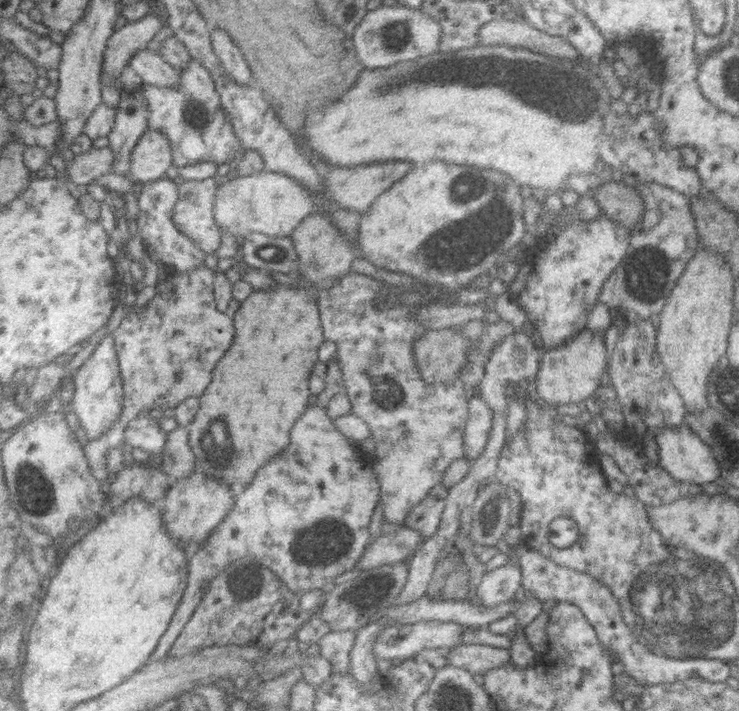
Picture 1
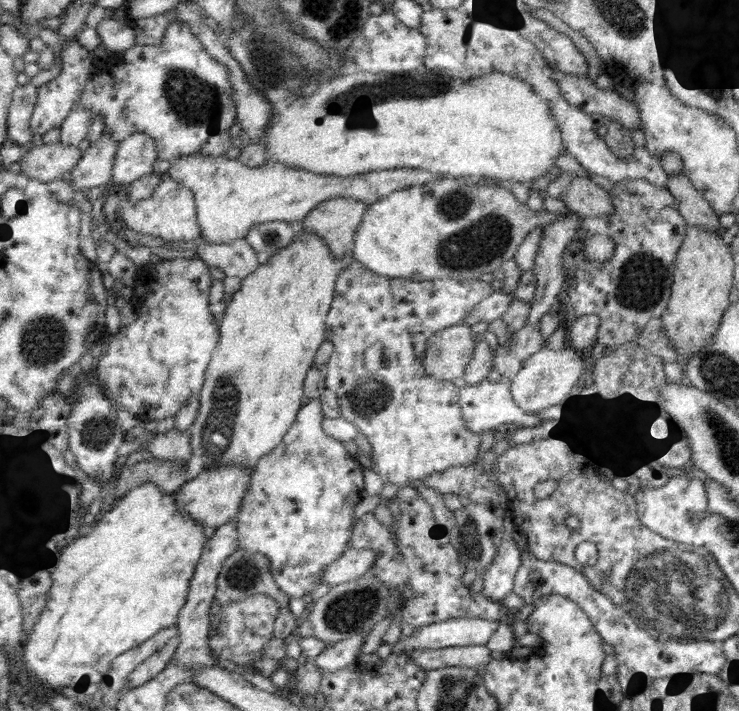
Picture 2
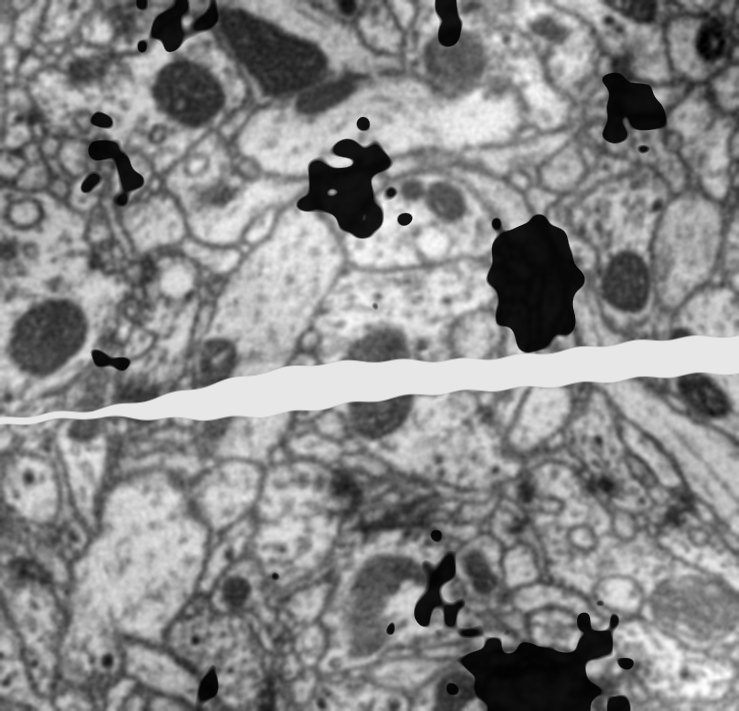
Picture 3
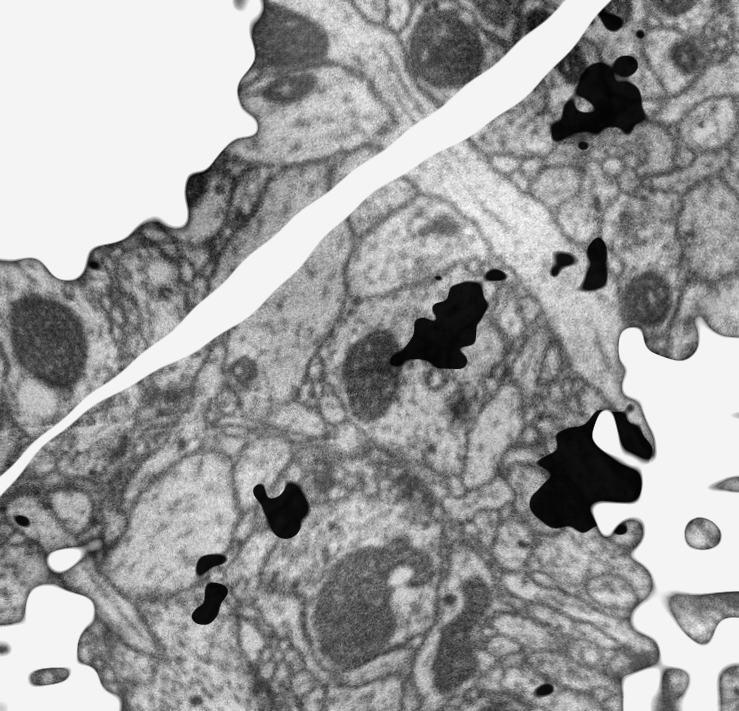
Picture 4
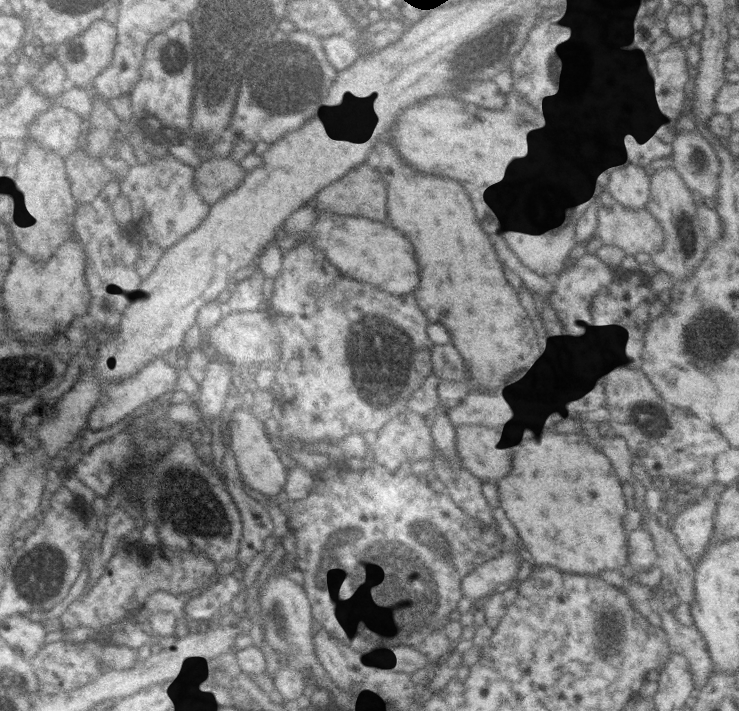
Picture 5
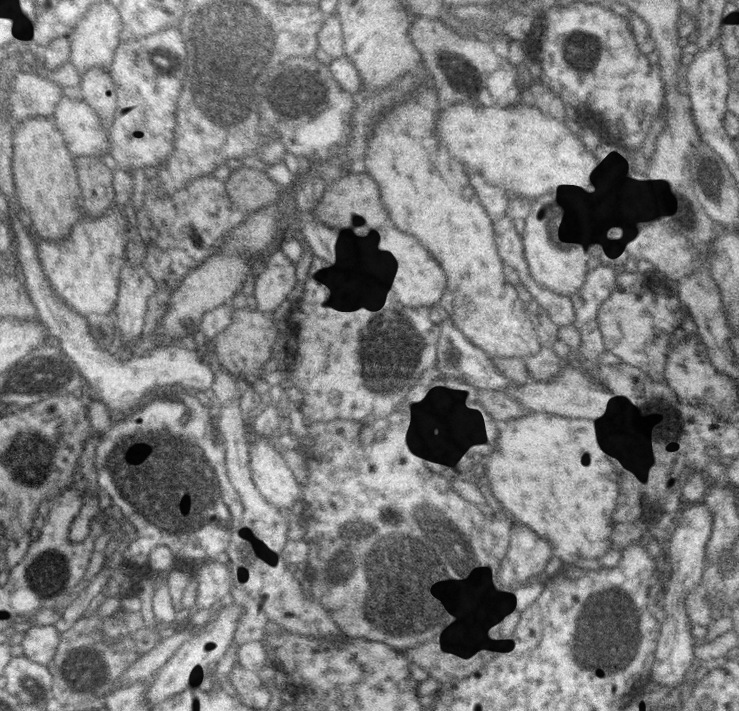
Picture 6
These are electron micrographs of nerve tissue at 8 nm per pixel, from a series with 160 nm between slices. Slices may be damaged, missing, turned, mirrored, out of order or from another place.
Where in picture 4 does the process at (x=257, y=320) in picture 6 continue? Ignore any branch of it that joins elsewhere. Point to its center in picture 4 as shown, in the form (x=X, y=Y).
(x=474, y=353)

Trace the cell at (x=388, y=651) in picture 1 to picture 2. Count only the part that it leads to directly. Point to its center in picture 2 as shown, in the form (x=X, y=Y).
(x=458, y=632)

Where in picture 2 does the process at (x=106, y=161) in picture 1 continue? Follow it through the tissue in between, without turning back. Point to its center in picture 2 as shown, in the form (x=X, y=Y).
(x=47, y=162)

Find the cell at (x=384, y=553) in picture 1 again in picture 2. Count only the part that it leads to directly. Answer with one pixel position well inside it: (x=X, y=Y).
(x=356, y=563)

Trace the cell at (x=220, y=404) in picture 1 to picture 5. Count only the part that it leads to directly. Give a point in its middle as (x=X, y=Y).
(x=459, y=285)

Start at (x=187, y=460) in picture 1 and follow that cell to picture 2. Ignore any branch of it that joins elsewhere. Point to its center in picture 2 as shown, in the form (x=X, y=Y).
(x=174, y=446)

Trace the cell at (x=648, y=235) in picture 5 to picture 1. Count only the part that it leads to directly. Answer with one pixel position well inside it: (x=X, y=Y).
(x=196, y=214)

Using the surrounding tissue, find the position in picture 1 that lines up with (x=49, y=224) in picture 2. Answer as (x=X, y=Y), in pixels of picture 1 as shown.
(x=69, y=222)

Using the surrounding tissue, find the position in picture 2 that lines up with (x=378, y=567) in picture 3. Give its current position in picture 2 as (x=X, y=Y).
(x=377, y=550)

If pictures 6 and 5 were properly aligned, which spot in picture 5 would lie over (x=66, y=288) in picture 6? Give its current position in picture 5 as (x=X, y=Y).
(x=50, y=282)

